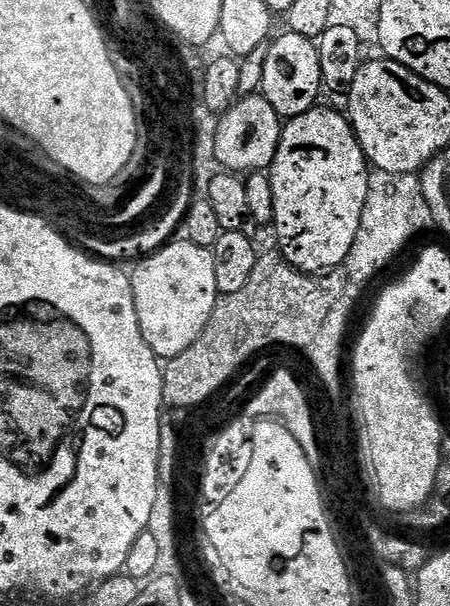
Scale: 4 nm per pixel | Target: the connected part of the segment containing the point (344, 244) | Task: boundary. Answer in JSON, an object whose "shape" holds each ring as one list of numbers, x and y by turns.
{"shape":[[316,108,309,112,305,112,301,116,290,119,290,121,284,125,283,135,281,136,279,147,277,148,277,156,271,165,269,177,272,184,273,212,275,213,273,225,275,226,277,236,279,237,278,249,281,251,283,257,286,258,287,263,297,267,297,269,303,271,304,274,310,274,312,276,319,276,324,272,331,272,335,267,342,265,349,254,349,250,356,246,355,241,357,240,357,232,359,231,359,225,361,224,363,210,367,207,369,184,371,183,367,157,363,155,363,149,357,140,355,129,351,127,350,122,348,122,346,113,339,111,338,114,335,110,322,110,322,108]]}

